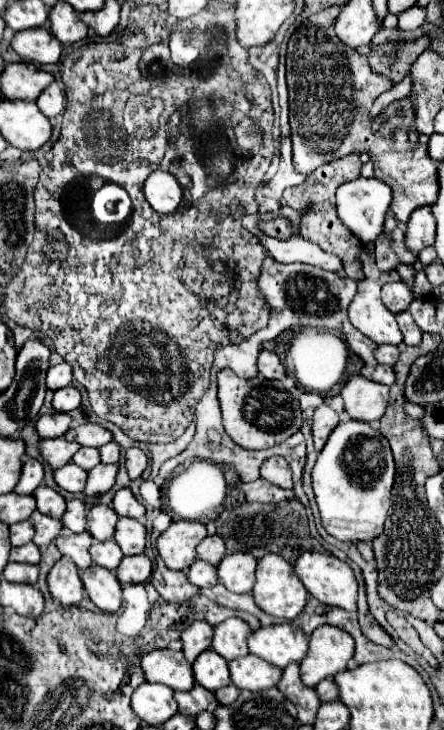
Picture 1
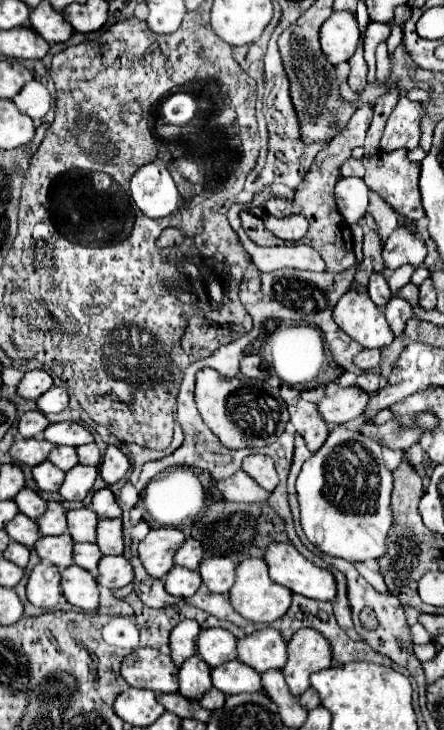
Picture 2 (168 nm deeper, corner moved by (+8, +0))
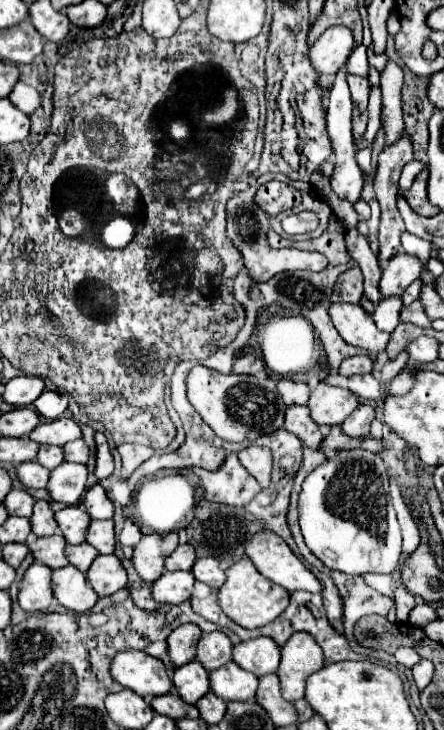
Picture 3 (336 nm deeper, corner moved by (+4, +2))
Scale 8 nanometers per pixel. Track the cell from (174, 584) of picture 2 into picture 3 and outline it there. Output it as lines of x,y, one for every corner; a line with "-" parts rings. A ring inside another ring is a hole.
164,572
152,584
152,596
162,604
180,604
192,596
194,582
192,572

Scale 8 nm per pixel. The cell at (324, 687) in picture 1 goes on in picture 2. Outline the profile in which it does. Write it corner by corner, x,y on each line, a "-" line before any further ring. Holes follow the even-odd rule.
308,688
308,690
298,698
298,702
300,702
300,706
304,706
306,710
314,710
314,708
320,704
320,700
318,700
316,692
312,692
312,688

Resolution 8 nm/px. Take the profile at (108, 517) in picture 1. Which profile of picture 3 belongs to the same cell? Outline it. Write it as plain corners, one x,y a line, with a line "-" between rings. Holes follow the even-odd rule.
66,506
56,512
56,522
58,522
66,542
82,544
92,518
88,518
88,512
80,506

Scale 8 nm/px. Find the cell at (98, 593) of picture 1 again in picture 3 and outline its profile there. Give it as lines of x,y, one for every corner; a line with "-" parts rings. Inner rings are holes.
72,564
54,570
52,590
56,600
72,612
90,612
98,602
98,594
92,590
86,574

